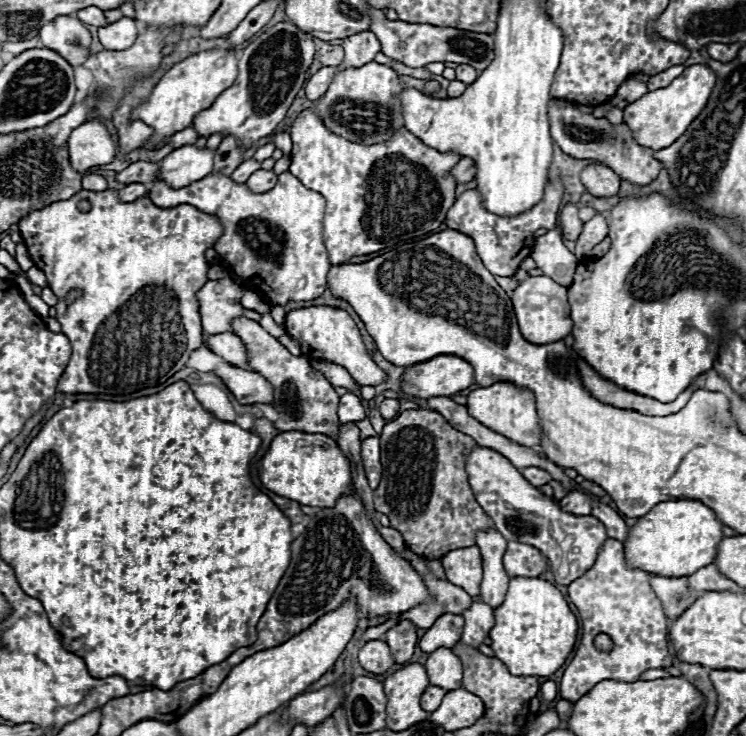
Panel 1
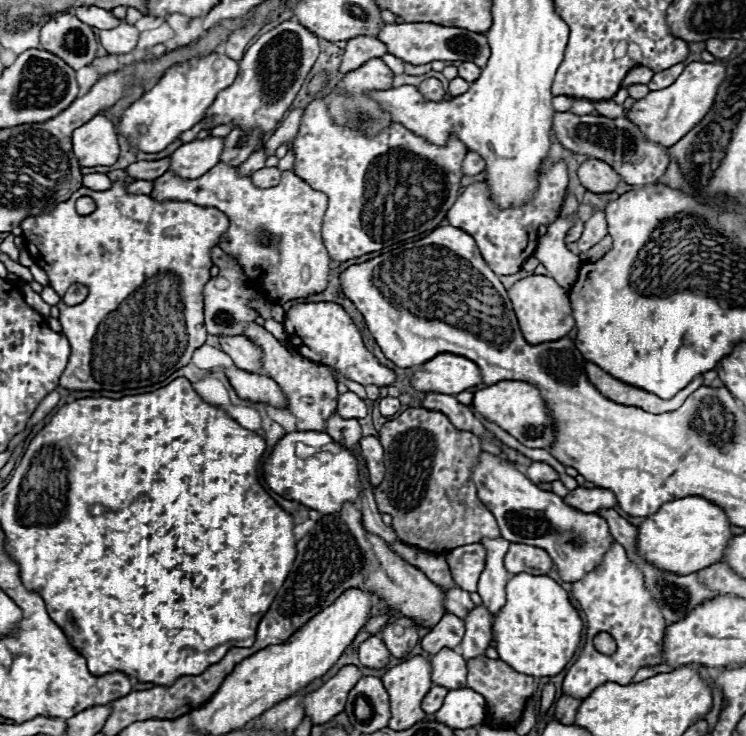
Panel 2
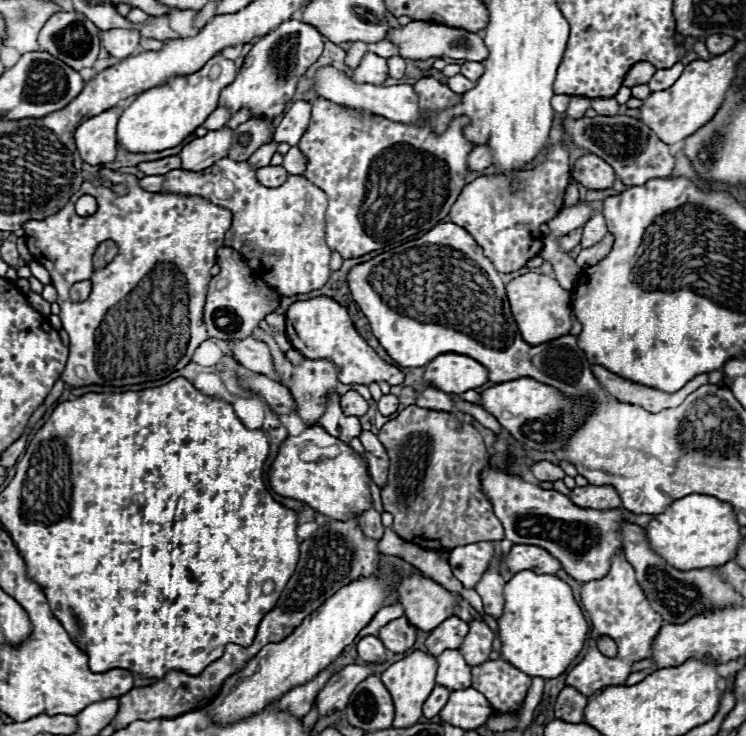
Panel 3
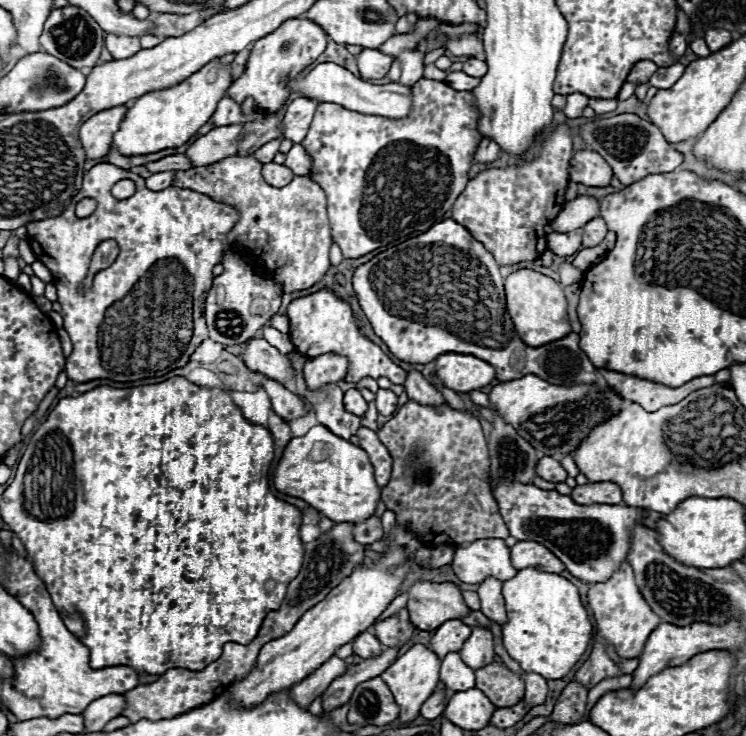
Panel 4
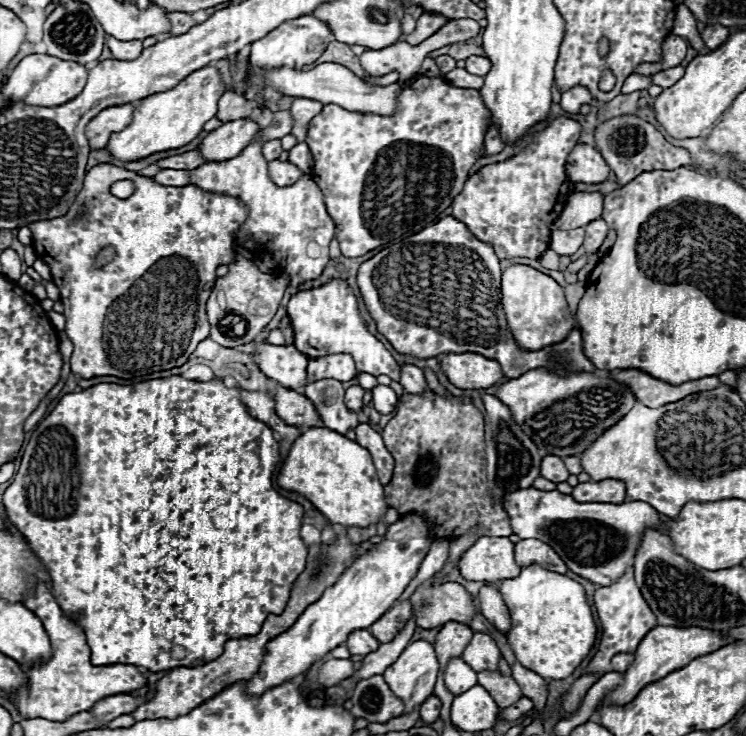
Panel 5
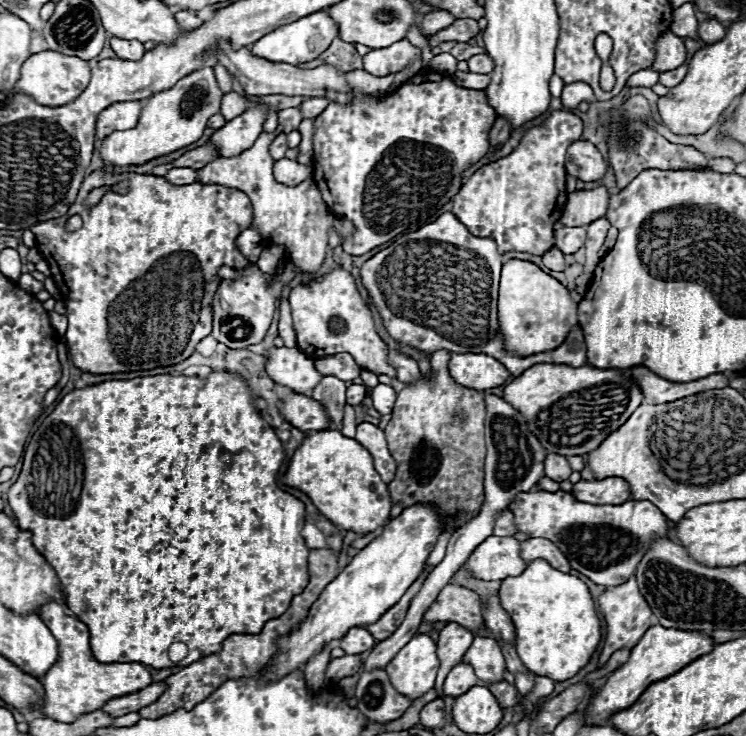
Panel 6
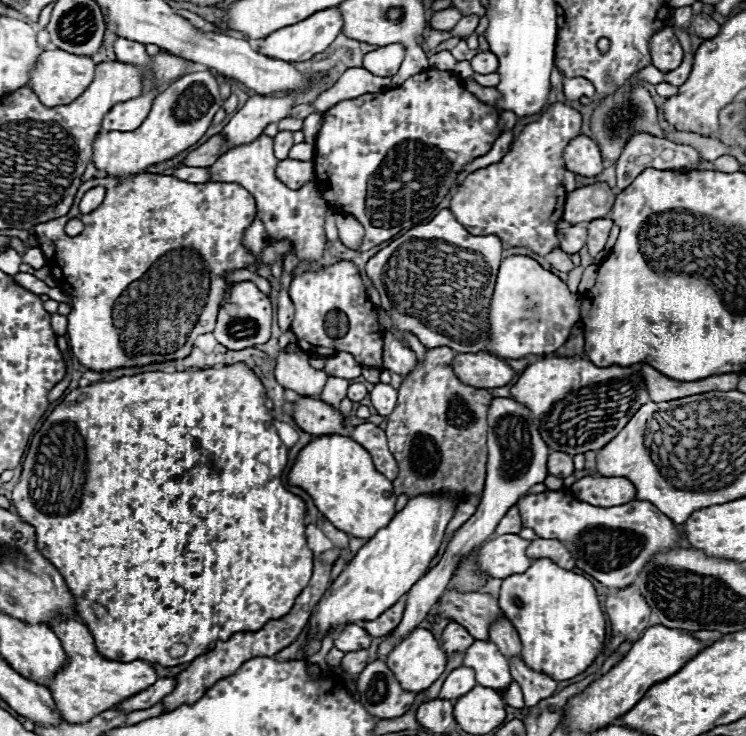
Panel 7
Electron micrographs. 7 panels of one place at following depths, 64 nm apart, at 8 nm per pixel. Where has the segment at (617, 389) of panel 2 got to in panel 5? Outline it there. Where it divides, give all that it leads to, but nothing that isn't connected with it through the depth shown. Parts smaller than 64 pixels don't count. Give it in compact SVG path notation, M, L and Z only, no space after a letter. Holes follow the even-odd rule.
M642 370L612 372L612 378L626 384L636 394L636 398L650 408L658 408L658 406L664 406L670 402L678 402L678 400L682 400L694 392L714 390L716 386L722 386L718 376L708 376L708 378L684 382L680 386L672 386L668 382L660 382L658 378L652 378L650 374L644 374Z

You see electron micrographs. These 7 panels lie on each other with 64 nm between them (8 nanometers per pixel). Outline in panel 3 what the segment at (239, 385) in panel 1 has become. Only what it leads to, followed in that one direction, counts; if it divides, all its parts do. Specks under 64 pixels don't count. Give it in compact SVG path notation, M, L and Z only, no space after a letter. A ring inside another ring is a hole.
M258 374L258 376L242 376L242 384L246 388L250 388L254 394L260 394L266 398L268 406L276 412L276 414L292 414L296 412L296 402L292 398L292 394L288 396L288 388L282 386L280 382L276 380L270 380L268 376L264 374Z

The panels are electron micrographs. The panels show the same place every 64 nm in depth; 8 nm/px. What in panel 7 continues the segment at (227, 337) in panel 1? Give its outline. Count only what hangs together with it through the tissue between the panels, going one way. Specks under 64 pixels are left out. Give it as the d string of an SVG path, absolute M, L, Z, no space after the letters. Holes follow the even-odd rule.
M282 352L276 358L276 380L288 388L294 390L300 396L310 396L310 398L318 398L326 386L328 374L322 370L314 370L308 364L308 356L306 354L288 354Z

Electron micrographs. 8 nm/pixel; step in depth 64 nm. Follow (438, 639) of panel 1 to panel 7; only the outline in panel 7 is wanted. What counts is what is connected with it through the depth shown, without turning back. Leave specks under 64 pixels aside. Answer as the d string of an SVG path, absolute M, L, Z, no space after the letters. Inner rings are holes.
M452 622L442 632L442 650L450 656L452 652L464 652L468 646L474 644L474 638L464 630L464 626Z

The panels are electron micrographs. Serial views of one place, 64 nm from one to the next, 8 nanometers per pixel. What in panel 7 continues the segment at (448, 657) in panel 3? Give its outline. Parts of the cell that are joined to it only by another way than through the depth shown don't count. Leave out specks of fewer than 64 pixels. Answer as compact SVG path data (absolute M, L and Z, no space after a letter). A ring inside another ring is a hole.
M456 668L450 672L450 676L446 678L440 696L438 698L446 698L446 700L458 700L464 694L468 694L468 690L472 690L472 686L476 686L476 678L474 678L474 670L472 668Z

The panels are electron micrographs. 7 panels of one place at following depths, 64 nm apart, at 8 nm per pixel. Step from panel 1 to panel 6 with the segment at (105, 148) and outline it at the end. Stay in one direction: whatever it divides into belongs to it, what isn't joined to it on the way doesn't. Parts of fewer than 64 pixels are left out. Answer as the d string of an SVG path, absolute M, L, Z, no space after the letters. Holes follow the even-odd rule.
M134 100L134 102L118 102L118 104L108 106L98 116L96 140L106 138L114 130L130 130L132 126L136 126L144 104L146 104L146 100Z

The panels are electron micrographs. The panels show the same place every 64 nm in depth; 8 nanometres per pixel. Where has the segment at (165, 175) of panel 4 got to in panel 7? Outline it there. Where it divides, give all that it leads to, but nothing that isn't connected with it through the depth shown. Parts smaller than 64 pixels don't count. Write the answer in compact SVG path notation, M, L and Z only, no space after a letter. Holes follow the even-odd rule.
M182 166L174 172L178 180L186 180L192 184L206 184L210 182L210 168L194 168L194 166Z

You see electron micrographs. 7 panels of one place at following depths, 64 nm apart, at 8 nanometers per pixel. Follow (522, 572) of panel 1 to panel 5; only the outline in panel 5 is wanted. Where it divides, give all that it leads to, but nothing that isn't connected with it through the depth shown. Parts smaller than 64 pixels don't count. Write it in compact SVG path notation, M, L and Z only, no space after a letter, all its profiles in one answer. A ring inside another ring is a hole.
M528 538L528 540L516 542L514 554L516 554L516 562L520 566L530 566L532 562L538 562L544 568L556 570L560 574L568 572L564 560L552 550L552 546L548 546L546 542L540 542L538 538Z

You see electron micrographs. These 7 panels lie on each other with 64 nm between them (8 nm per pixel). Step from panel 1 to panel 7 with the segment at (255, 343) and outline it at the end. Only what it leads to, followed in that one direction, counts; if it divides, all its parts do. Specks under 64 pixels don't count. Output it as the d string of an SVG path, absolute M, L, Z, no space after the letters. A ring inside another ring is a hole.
M334 354L326 358L324 372L328 376L340 376L340 378L358 378L362 366L352 358L352 354Z

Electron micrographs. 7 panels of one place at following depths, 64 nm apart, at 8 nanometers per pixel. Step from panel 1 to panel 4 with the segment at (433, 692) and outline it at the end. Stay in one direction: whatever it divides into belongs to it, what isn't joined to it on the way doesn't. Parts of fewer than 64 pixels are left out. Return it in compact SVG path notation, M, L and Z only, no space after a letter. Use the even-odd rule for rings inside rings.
M436 690L424 704L422 704L422 710L420 714L426 718L426 720L434 720L442 714L444 710L444 694L440 690Z

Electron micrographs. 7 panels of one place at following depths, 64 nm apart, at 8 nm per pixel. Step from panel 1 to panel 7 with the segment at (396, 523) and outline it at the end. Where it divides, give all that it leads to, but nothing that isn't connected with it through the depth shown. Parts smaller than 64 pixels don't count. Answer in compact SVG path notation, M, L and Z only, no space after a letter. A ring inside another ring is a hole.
M426 348L424 362L418 362L412 372L408 372L398 388L398 404L394 412L388 416L386 436L390 452L398 462L398 478L394 480L394 494L434 494L434 492L450 492L458 496L470 496L482 492L484 472L488 462L486 448L486 416L488 406L492 404L492 394L486 388L474 388L460 382L452 370L452 358L456 352L452 348ZM512 506L512 514L506 514L500 520L500 524L496 526L496 534L498 536L502 536L502 534L518 534L520 528L522 528L522 524L518 526L518 514L520 514L518 506Z

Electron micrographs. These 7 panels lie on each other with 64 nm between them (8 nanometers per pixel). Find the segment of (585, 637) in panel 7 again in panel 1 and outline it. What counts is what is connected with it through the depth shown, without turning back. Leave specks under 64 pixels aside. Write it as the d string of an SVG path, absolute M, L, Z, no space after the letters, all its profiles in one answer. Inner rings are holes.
M512 578L506 600L494 610L496 624L490 630L490 646L496 658L502 660L516 676L550 676L570 656L576 636L578 620L572 614L564 594L542 578Z

